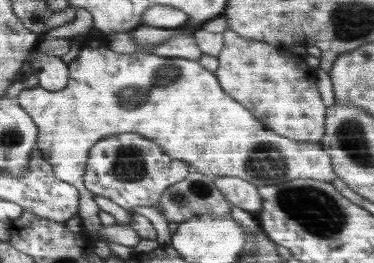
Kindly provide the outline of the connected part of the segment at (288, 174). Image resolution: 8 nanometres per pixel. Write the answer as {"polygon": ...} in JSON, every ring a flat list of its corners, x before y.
{"polygon":[[108,46,86,47,68,64,68,83,64,89,25,88,18,95,18,106,32,116,39,128,37,148,42,152,43,159,51,164,55,176,63,182,72,183,80,191,78,215,81,216,83,229,87,231,100,230,103,226,93,191,84,185,92,146,123,132,133,132,159,144,170,158,189,164,200,174,242,178,258,188,301,179,333,182,336,177,331,155,321,144,293,141,268,130,243,104,231,98,223,90,216,74,205,70,198,60,162,57,142,51,119,54]]}

